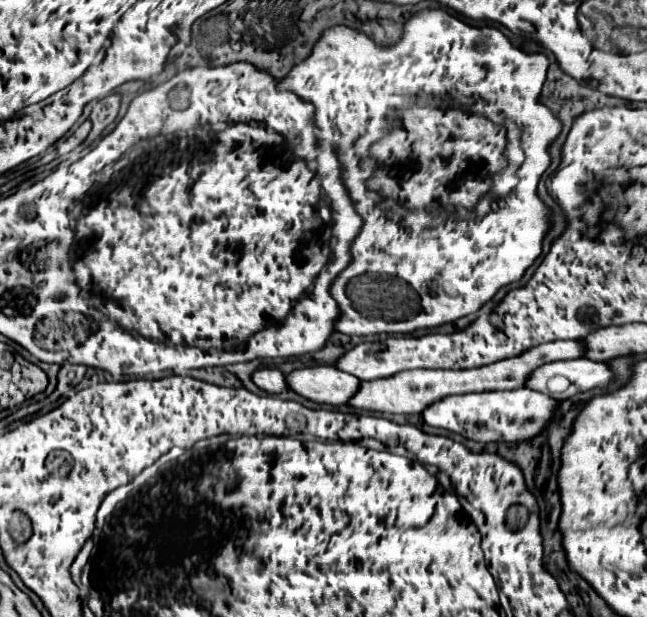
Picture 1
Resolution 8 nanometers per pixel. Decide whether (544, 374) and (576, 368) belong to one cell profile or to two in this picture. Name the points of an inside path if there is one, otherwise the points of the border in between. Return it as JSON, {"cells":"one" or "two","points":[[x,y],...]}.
{"cells":"one","points":[[560,368]]}

